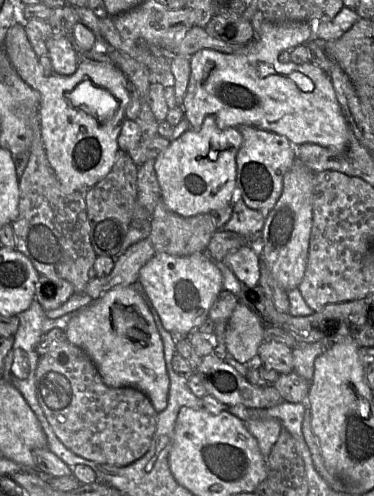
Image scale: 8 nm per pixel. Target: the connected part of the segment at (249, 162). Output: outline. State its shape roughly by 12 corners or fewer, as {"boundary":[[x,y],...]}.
{"boundary":[[250,125],[239,131],[236,190],[271,211],[296,161],[287,137]]}

